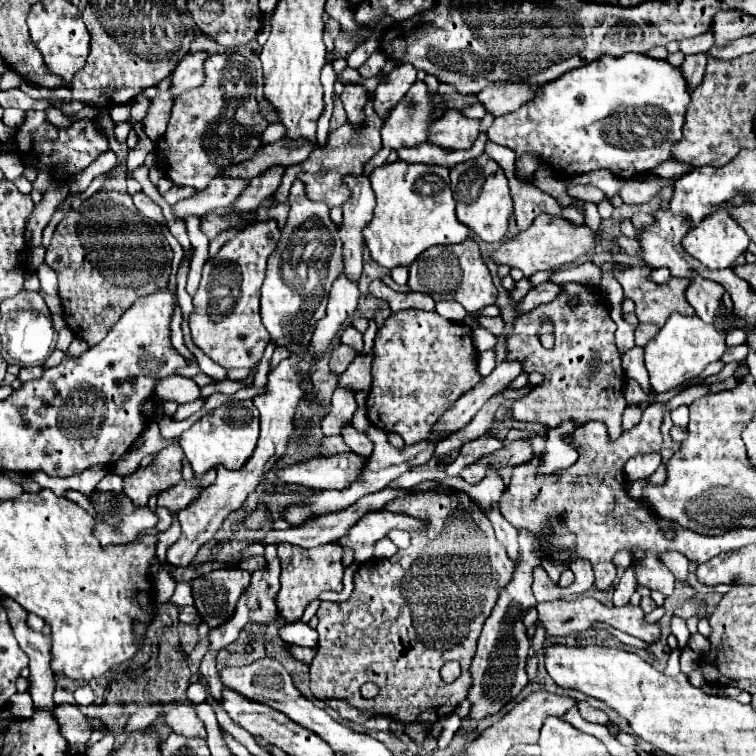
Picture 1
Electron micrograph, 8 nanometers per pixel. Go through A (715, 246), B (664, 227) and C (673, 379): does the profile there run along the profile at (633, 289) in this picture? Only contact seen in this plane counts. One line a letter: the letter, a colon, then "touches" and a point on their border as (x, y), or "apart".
A: apart
B: touches (680, 277)
C: touches (677, 312)

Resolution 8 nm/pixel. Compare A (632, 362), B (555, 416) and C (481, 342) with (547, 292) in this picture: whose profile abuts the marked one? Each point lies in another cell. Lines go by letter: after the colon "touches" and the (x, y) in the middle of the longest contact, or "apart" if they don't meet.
A: apart
B: touches (545, 302)
C: apart

